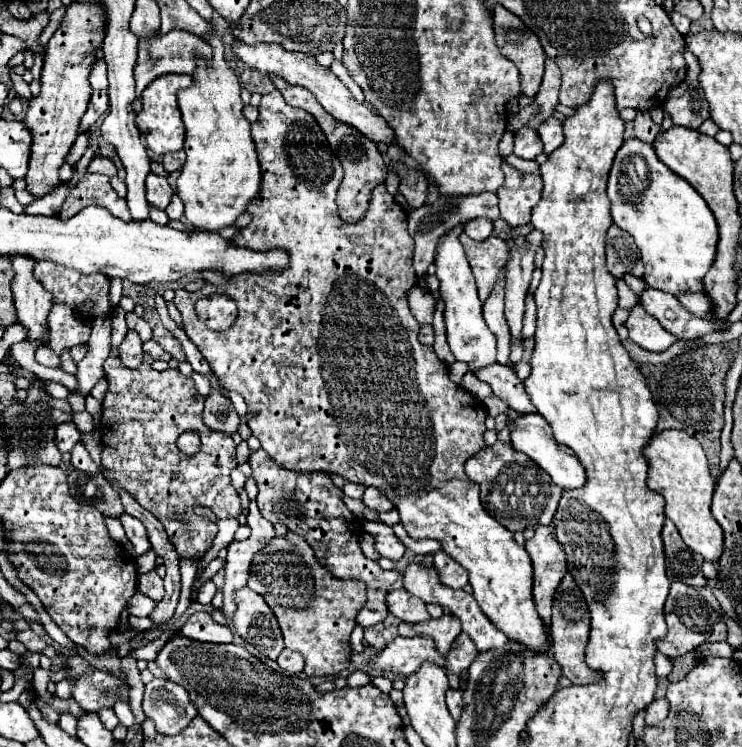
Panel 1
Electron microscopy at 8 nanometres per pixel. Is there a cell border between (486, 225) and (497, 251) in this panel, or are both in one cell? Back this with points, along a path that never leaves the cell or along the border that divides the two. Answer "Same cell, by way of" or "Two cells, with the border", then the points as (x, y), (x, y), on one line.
Two cells, with the border (464, 233), (467, 234), (469, 238), (478, 241), (486, 240), (487, 238), (489, 238), (489, 236), (492, 236)

